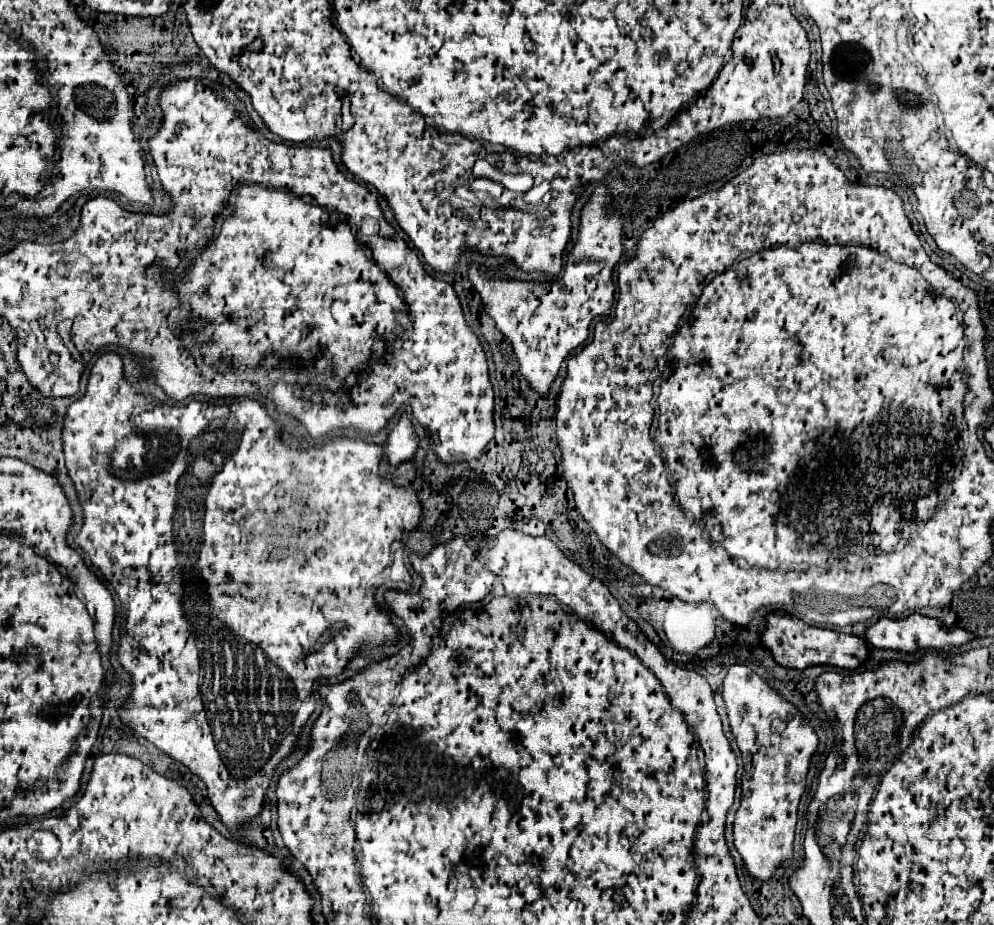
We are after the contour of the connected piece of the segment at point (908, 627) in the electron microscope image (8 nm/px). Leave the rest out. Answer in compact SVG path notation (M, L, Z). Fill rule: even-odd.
M910 614L900 620L880 618L876 624L868 626L864 632L864 640L874 648L892 648L902 652L916 652L918 648L944 648L944 646L962 646L970 642L974 636L962 628L946 628L944 622L926 618L922 614Z

